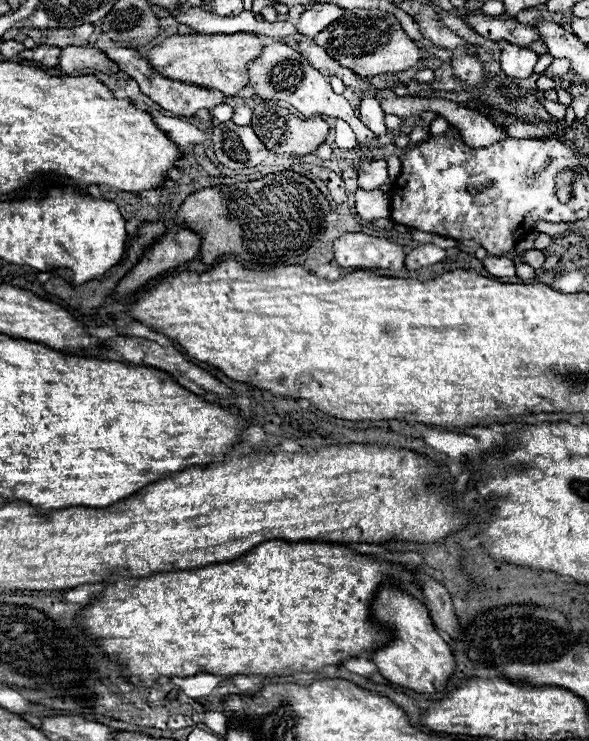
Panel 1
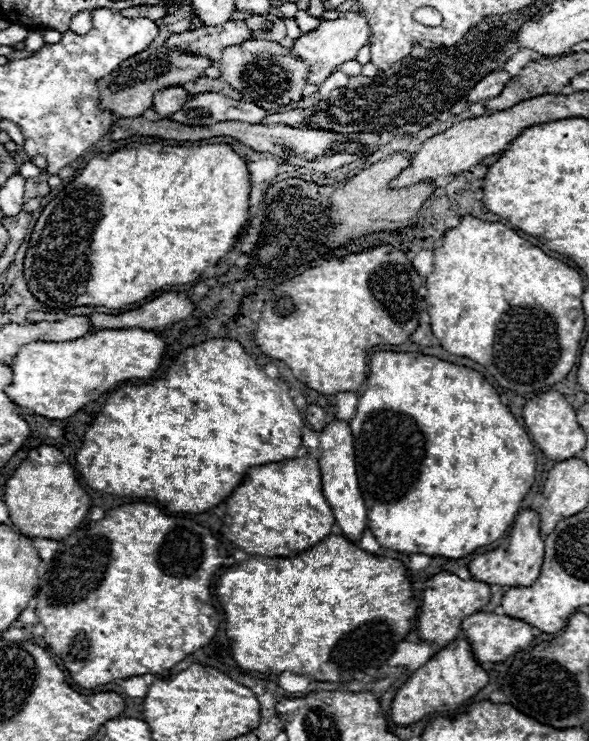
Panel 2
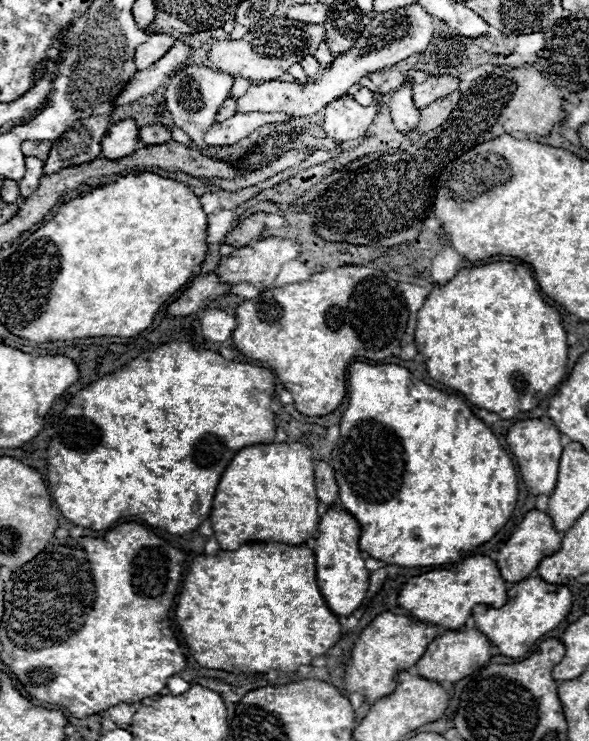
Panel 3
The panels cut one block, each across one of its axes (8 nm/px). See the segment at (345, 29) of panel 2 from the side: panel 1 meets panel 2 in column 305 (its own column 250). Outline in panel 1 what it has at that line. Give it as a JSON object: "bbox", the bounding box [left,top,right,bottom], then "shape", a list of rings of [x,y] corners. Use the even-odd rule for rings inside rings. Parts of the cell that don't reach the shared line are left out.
{"bbox":[146,34,262,96],"shape":[[[174,34],[162,44],[154,46],[146,60],[150,66],[170,80],[180,80],[186,84],[196,84],[204,88],[214,88],[232,96],[248,84],[246,64],[260,54],[262,40],[256,34]]]}

